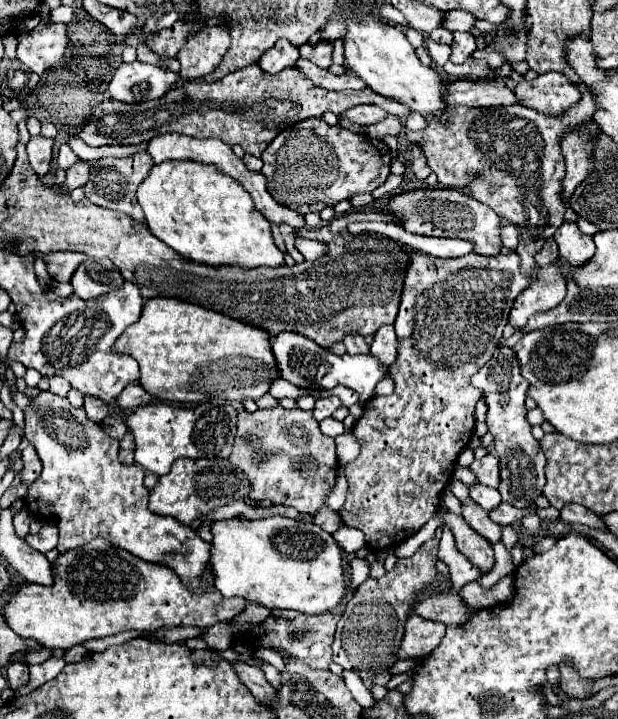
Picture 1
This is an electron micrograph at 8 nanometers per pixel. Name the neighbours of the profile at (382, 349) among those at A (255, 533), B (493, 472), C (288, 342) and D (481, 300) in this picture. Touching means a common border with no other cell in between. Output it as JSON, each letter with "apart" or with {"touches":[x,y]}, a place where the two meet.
{"A":"apart","B":"apart","C":{"touches":[379,359]},"D":{"touches":[398,345]}}

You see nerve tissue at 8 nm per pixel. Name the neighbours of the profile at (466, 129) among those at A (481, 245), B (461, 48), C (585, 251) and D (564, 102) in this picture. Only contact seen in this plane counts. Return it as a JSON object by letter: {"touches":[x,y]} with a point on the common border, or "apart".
{"A":{"touches":[475,199]},"B":"apart","C":{"touches":[558,227]},"D":{"touches":[549,115]}}

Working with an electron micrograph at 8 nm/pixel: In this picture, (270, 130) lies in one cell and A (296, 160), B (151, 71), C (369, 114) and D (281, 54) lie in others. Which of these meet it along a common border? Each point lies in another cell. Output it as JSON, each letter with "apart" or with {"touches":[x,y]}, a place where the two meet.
{"A":{"touches":[287,127]},"B":{"touches":[139,102]},"C":{"touches":[364,103]},"D":{"touches":[273,73]}}

